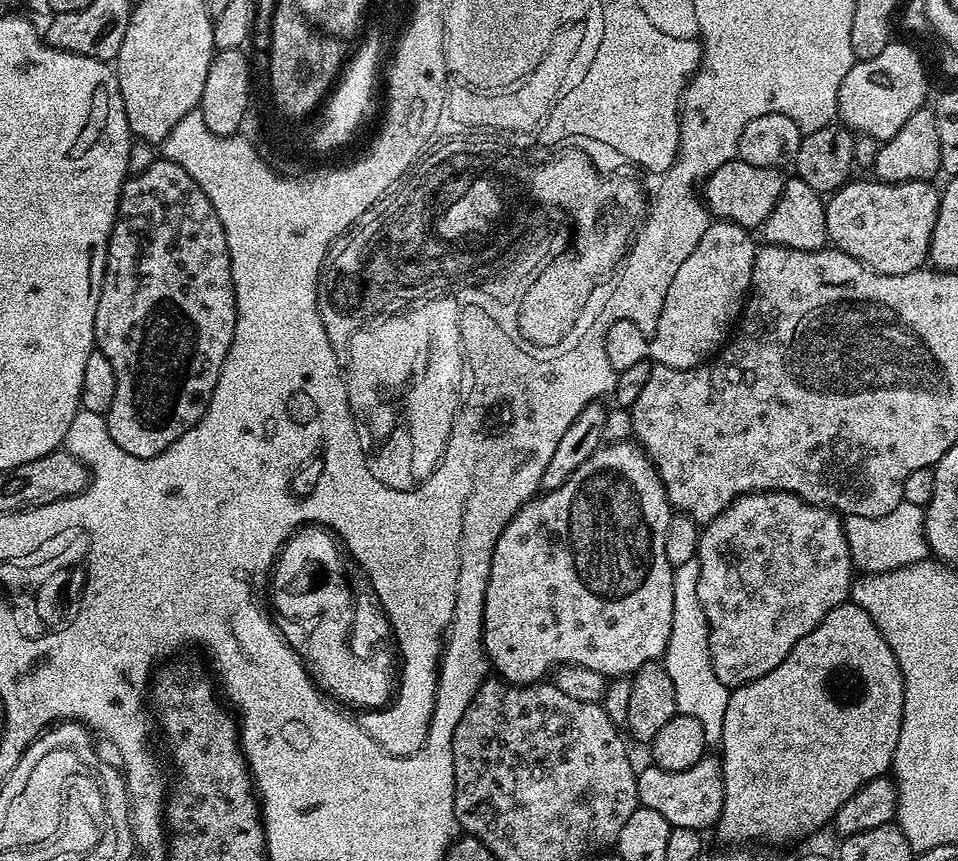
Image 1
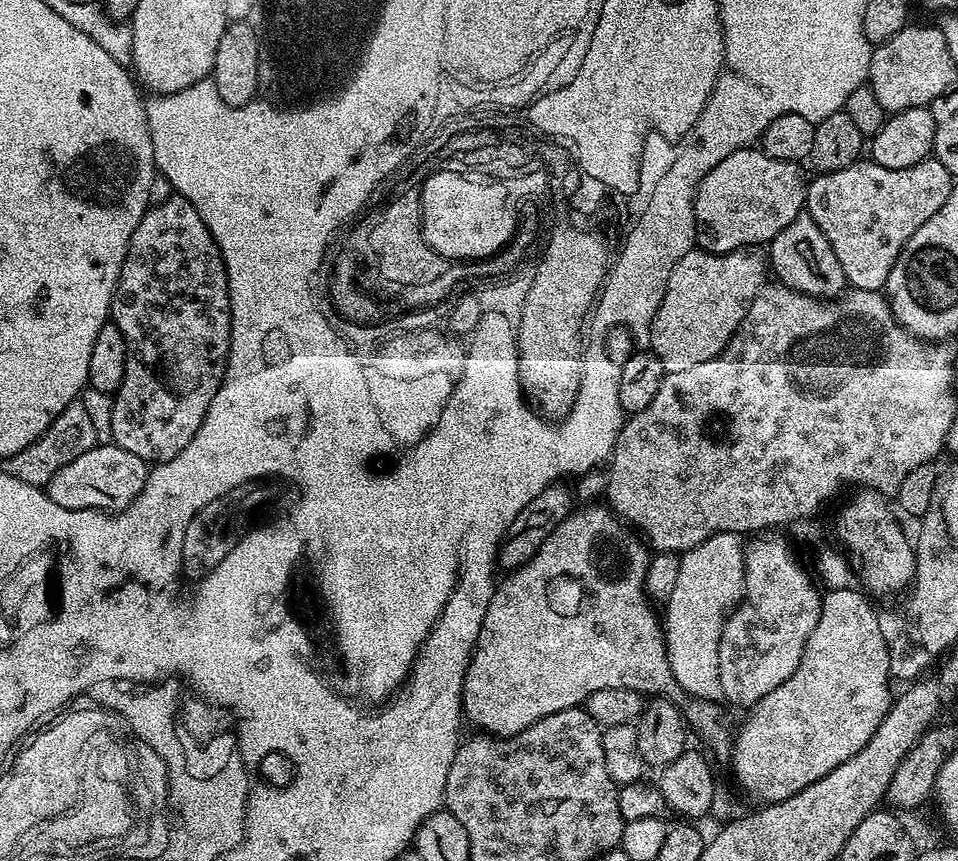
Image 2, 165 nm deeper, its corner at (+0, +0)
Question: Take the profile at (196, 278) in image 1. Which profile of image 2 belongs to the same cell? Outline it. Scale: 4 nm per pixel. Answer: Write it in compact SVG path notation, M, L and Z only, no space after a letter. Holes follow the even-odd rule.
M182 196L169 197L161 204L153 203L142 222L134 226L110 313L111 323L118 326L126 342L126 374L122 374L122 386L112 401L112 443L122 446L122 450L130 450L130 454L138 454L138 458L152 466L174 458L198 434L198 426L202 426L228 369L232 337L228 275L218 246L194 206Z

